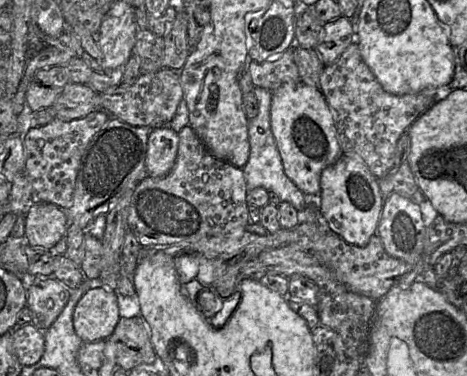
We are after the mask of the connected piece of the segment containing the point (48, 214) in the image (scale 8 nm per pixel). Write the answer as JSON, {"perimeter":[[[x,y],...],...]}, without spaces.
{"perimeter":[[[51,203],[31,204],[24,217],[24,241],[34,248],[52,249],[69,226],[65,210]]]}

